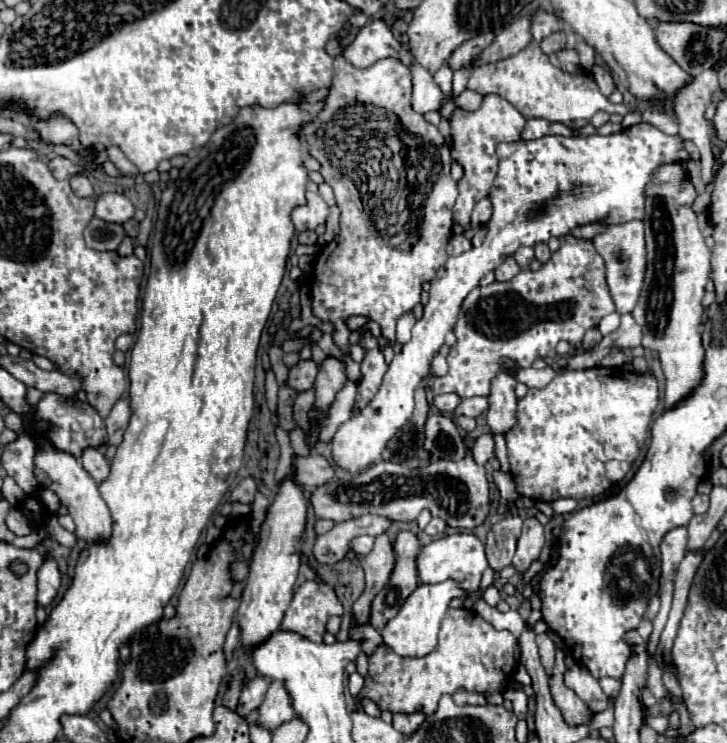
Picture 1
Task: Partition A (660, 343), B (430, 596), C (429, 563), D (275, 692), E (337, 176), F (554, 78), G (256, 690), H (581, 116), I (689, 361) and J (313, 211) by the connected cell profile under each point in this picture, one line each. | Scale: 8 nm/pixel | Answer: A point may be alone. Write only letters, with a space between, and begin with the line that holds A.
A I
B
C
D
E
F H
G
J

